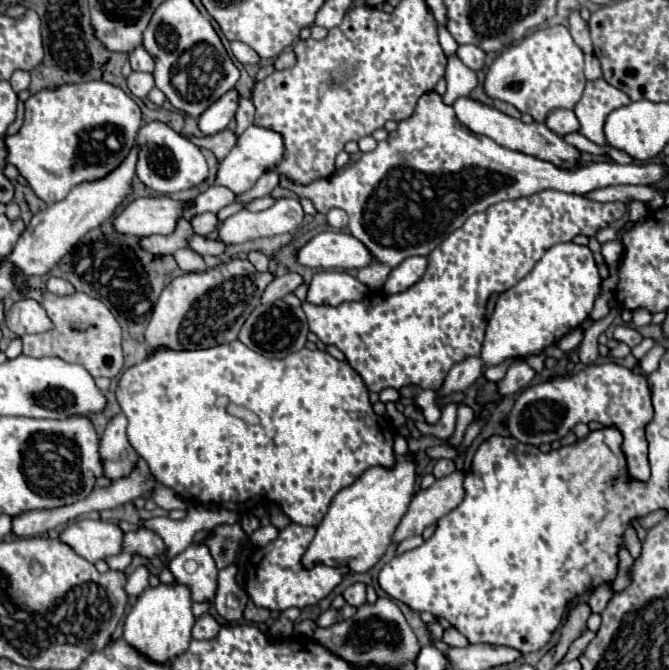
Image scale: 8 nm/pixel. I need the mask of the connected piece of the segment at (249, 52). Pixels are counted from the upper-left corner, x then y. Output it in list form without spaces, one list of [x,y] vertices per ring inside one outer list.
[[[232,42],[232,52],[234,52],[236,60],[242,64],[256,64],[258,62],[258,54],[242,42]]]

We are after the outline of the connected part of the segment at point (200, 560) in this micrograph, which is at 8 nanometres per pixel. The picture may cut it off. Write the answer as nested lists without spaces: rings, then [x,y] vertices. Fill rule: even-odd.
[[[190,544],[184,552],[174,556],[168,564],[176,582],[186,586],[194,602],[212,602],[216,590],[218,570],[204,544]],[[188,562],[194,562],[194,570],[188,572]]]

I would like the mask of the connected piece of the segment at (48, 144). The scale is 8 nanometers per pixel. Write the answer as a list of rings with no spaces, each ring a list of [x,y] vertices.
[[[94,80],[94,82],[54,86],[54,90],[40,90],[38,94],[32,94],[26,100],[24,122],[20,130],[12,136],[8,134],[4,136],[8,152],[6,160],[18,168],[20,176],[26,178],[28,186],[40,200],[44,200],[46,204],[54,204],[64,200],[76,184],[94,182],[114,172],[126,160],[126,154],[130,154],[140,124],[142,116],[136,102],[124,90],[108,82]]]

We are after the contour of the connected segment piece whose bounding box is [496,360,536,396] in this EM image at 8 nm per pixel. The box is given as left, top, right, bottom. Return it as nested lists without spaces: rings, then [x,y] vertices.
[[[516,360],[516,362],[510,364],[506,376],[504,376],[500,382],[496,382],[498,394],[502,394],[502,396],[516,394],[516,392],[520,392],[522,388],[526,388],[526,386],[532,382],[534,376],[536,376],[534,368],[530,368],[524,360]]]

